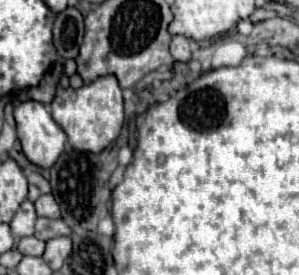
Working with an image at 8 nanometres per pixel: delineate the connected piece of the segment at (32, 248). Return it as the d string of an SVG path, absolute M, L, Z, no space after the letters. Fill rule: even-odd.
M22 237L18 241L18 251L22 255L42 255L44 253L44 241L36 239L36 237Z

